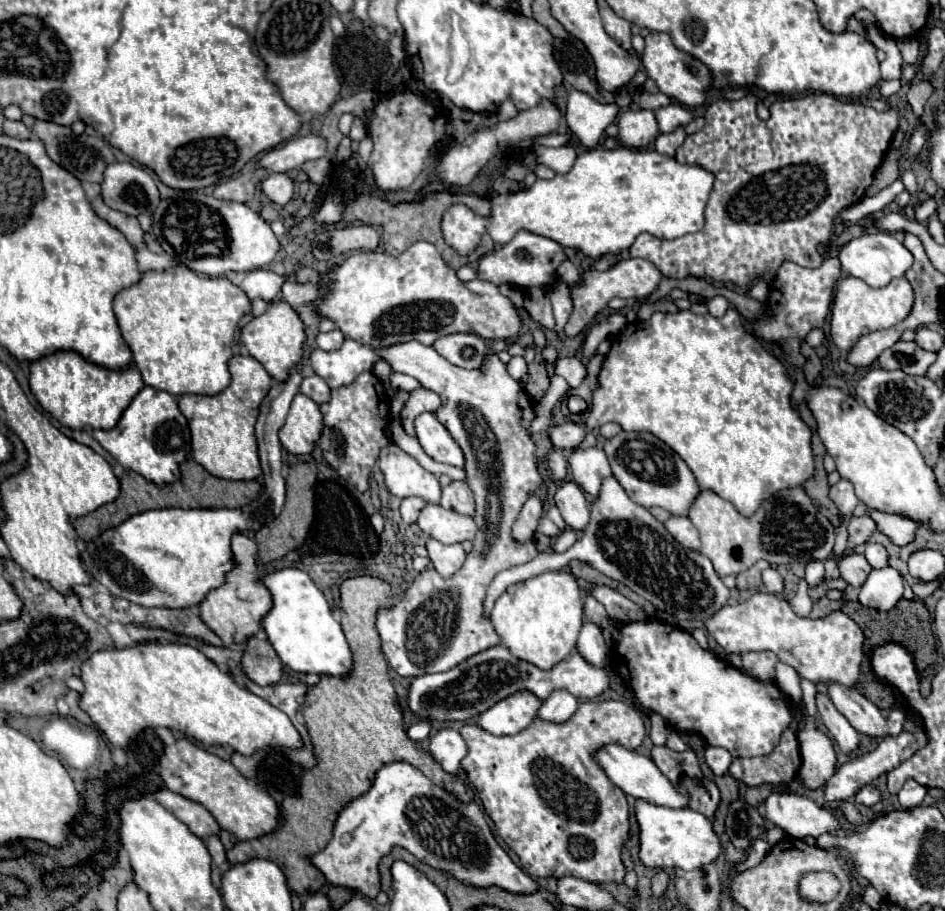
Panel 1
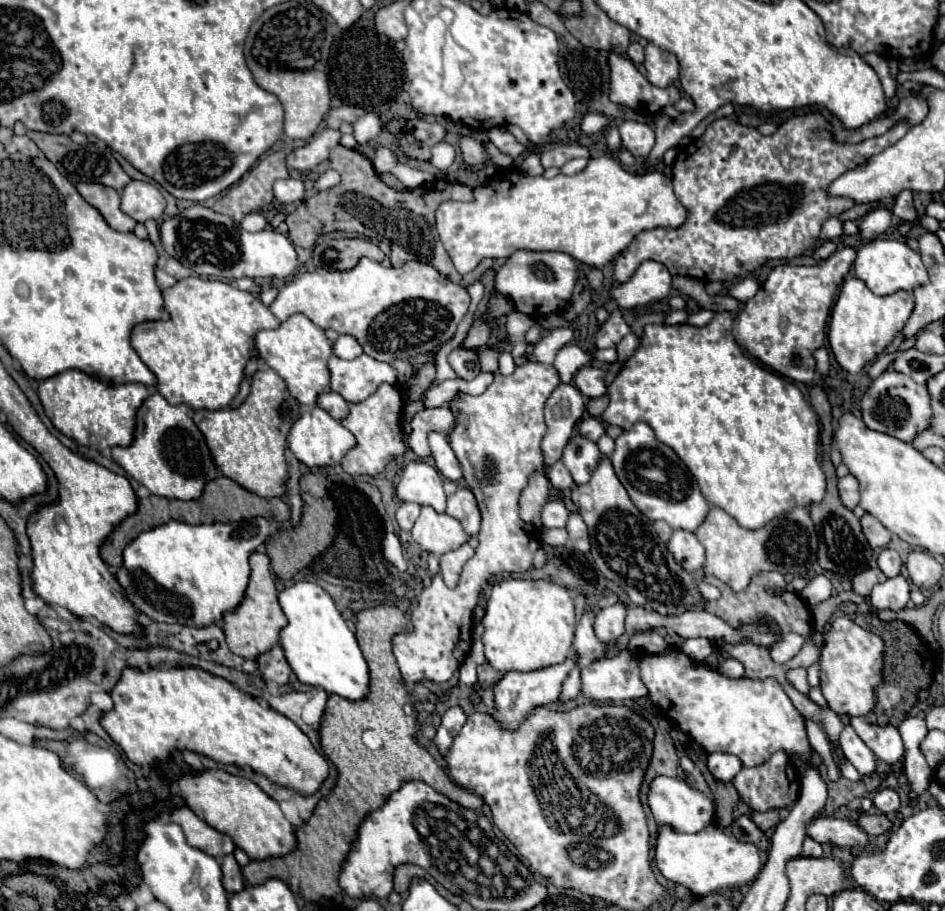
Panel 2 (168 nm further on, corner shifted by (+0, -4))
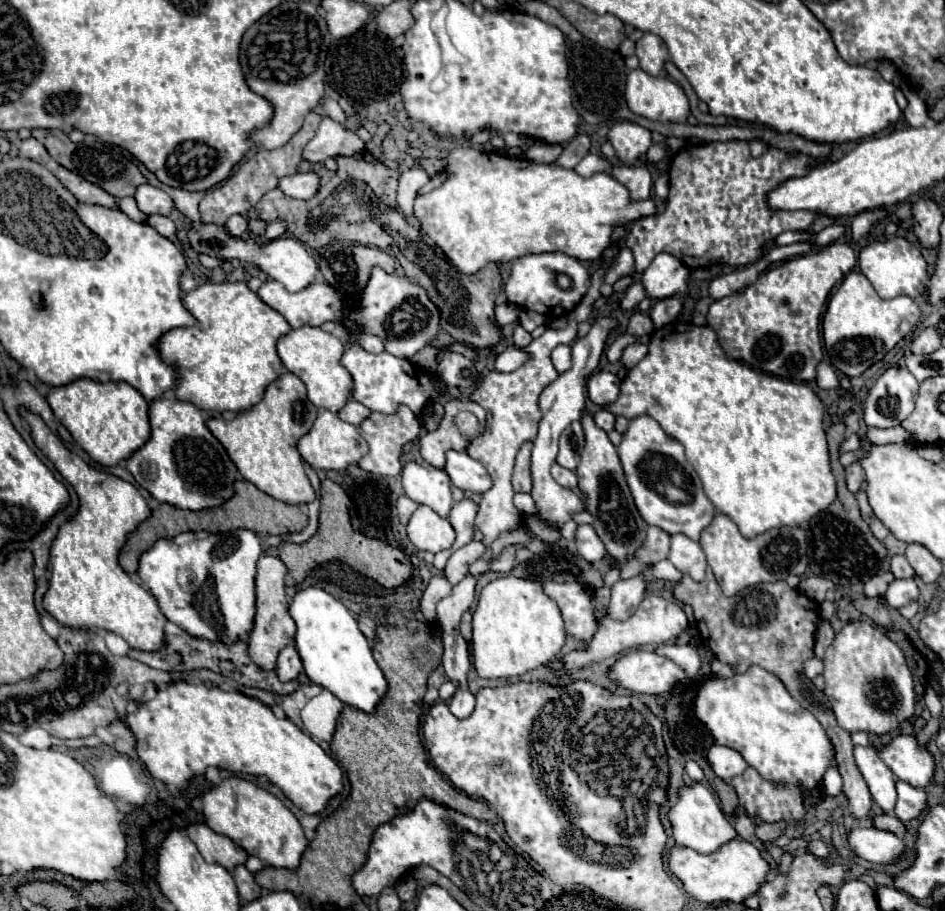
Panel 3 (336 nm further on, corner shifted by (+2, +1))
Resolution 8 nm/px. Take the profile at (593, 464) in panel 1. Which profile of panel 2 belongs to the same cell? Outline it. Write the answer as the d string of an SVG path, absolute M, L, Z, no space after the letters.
M573 436L567 442L561 460L567 466L567 470L571 472L575 484L587 484L591 480L591 474L603 460L603 454L599 452L597 444L587 442L585 438Z

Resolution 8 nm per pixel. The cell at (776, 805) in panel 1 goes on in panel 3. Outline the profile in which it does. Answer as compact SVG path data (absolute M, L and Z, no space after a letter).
M875 827L853 829L849 833L849 845L859 857L877 865L895 863L905 853L905 843L897 835L889 831L879 831Z

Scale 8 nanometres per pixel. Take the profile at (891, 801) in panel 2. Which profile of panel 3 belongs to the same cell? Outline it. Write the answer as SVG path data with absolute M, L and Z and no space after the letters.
M897 781L897 805L895 815L901 821L917 819L927 809L927 793L923 789L915 789L905 781Z

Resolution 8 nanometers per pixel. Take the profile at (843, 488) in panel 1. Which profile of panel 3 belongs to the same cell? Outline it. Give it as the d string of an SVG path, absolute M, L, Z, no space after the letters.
M851 463L849 467L845 467L845 475L847 475L847 487L851 493L857 493L861 489L861 483L865 479L863 467L859 463Z

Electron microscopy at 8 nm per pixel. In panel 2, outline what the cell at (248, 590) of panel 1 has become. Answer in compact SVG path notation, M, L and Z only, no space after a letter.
M253 552L249 556L249 564L251 564L251 578L245 590L245 596L235 610L229 610L223 614L221 628L225 632L225 640L231 652L253 660L279 642L279 630L287 624L287 618L283 618L283 610L277 602L277 590L275 590L275 582L271 576L267 554Z

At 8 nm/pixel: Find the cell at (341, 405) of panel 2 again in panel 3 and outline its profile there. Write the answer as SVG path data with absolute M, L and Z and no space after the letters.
M349 399L349 403L345 405L345 409L341 409L337 415L339 415L343 421L351 423L351 425L361 425L361 423L371 415L371 411L369 411L365 405L361 405L359 401Z

